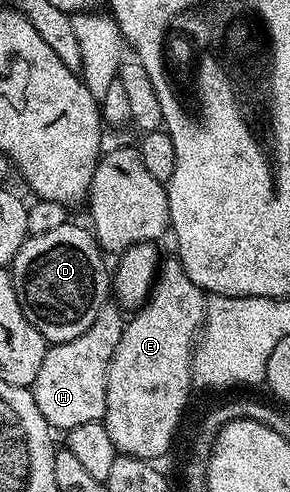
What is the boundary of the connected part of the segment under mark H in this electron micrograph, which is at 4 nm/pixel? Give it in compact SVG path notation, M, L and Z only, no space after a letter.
M114 306L102 307L99 317L91 321L91 329L87 329L87 333L79 333L79 337L71 341L54 343L46 350L43 365L39 365L39 377L35 377L31 390L35 405L39 405L39 413L43 413L50 428L57 430L58 427L61 433L68 433L79 425L104 420L107 409L107 369L127 322L126 316L121 316L122 308Z

